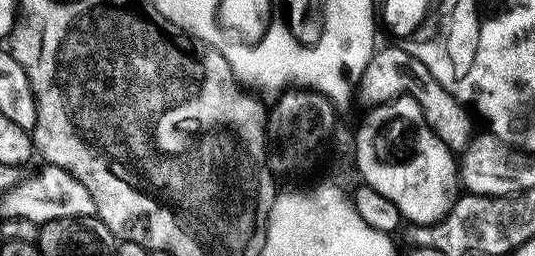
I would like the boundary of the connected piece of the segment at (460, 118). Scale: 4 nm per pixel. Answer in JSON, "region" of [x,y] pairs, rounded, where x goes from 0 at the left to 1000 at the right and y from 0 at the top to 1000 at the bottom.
{"region":[[[742,180],[708,184],[669,309],[667,402],[671,391],[673,402],[684,406],[682,414],[705,414],[750,375],[770,375],[781,395],[785,430],[796,465],[796,488],[811,512],[815,539],[822,539],[822,555],[830,555],[830,570],[841,578],[843,594],[862,598],[864,582],[879,559],[879,535],[888,500],[884,477],[879,473],[880,441],[875,434],[873,410],[862,406],[843,359],[830,352],[830,336],[822,336],[822,320],[815,320],[815,305],[807,305],[807,289],[793,258],[793,242],[770,227],[770,211],[763,211]]]}

